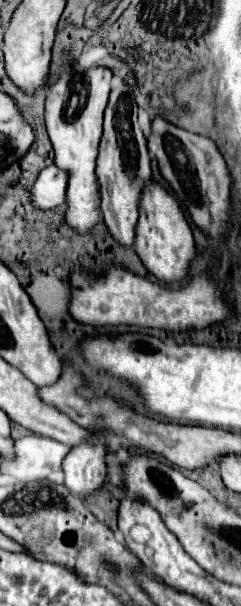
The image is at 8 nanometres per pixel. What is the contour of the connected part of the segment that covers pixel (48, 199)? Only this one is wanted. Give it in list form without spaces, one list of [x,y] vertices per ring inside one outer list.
[[[57,165],[45,167],[33,187],[33,203],[39,209],[55,209],[67,199],[67,179],[69,173]]]

